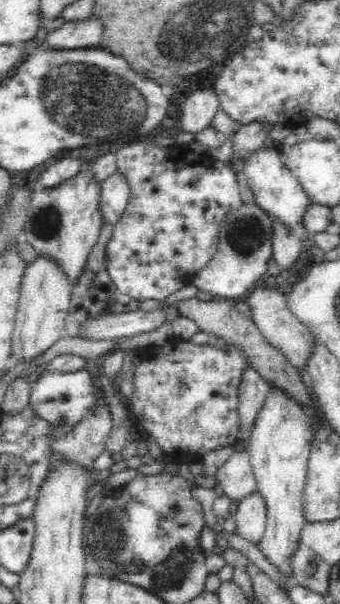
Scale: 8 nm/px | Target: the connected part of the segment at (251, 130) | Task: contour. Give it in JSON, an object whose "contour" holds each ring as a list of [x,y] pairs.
{"contour":[[[257,118],[240,125],[239,129],[234,133],[232,147],[234,155],[231,156],[233,165],[240,166],[241,161],[246,158],[250,151],[265,145],[268,134],[265,124],[265,121]]]}

